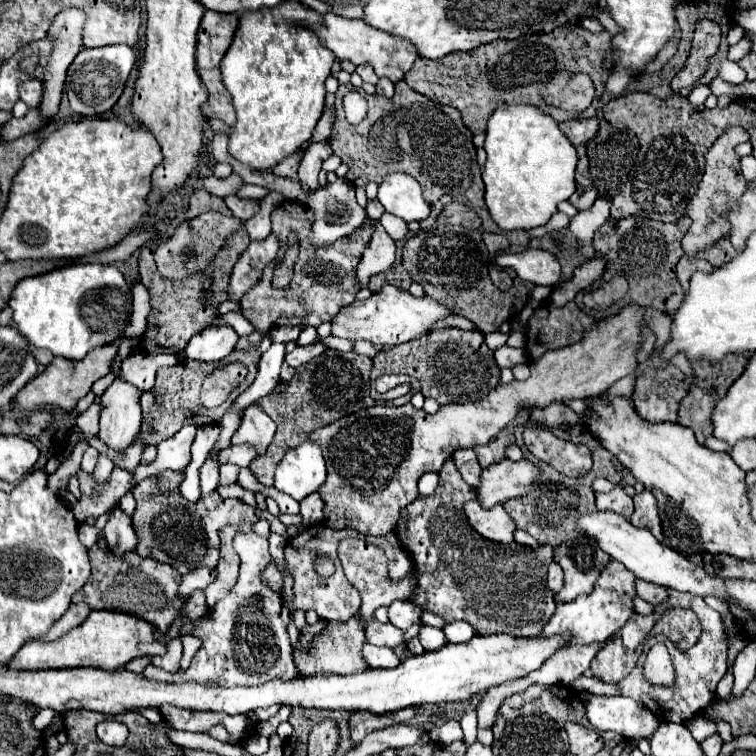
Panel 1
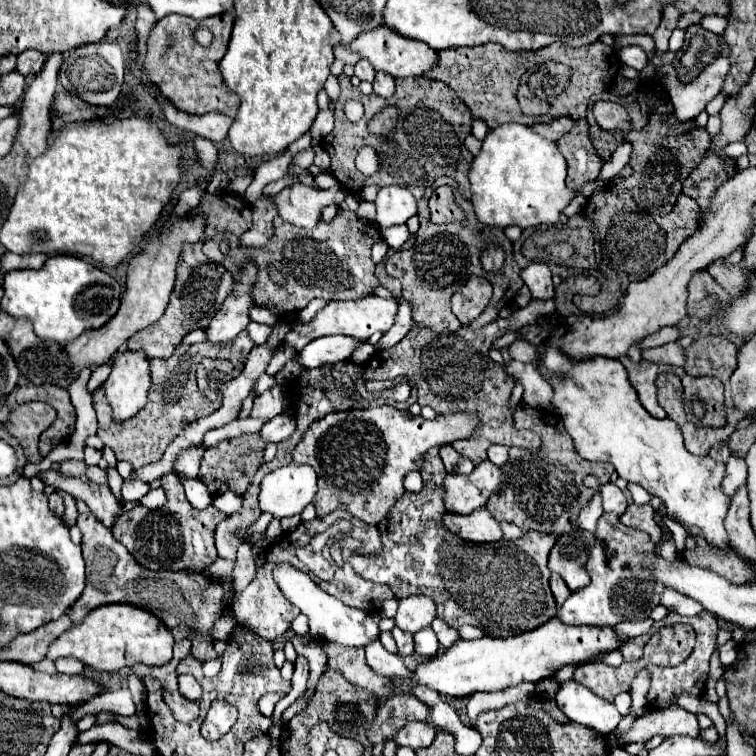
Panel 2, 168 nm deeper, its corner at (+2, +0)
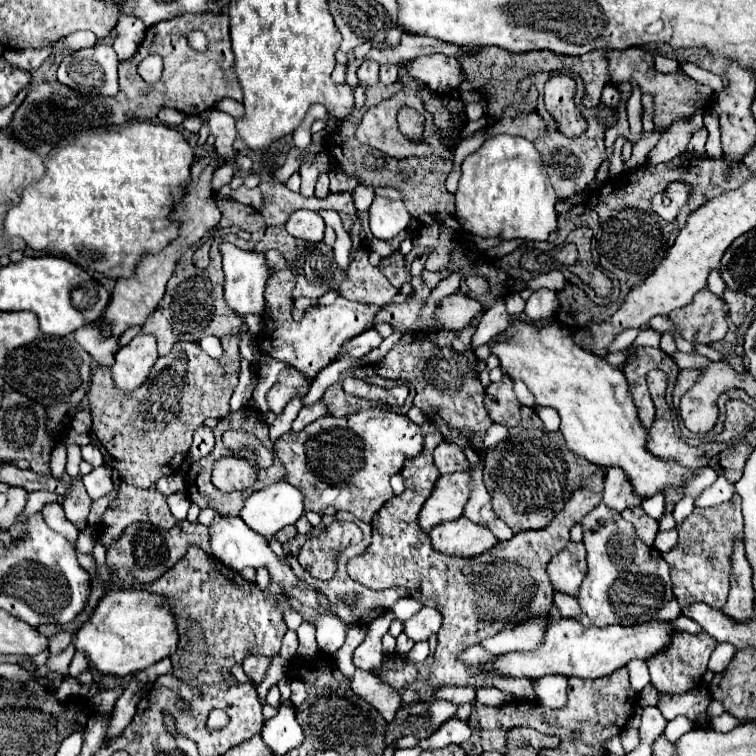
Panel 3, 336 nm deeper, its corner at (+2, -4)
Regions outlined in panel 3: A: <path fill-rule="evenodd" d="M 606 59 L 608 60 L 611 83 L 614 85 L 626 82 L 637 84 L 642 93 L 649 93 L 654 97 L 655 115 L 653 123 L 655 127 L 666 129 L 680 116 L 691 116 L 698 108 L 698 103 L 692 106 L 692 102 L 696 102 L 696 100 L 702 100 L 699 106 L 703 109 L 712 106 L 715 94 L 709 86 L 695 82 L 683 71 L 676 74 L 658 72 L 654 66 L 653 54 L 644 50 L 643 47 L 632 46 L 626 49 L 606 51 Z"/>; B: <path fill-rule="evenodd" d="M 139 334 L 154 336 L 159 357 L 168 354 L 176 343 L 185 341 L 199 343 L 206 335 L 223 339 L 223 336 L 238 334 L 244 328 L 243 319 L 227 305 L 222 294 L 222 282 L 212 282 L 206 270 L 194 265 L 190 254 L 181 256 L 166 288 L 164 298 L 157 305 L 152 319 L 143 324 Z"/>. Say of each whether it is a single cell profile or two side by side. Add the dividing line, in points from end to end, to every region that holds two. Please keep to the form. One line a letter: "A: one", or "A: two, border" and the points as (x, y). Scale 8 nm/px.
A: one
B: one

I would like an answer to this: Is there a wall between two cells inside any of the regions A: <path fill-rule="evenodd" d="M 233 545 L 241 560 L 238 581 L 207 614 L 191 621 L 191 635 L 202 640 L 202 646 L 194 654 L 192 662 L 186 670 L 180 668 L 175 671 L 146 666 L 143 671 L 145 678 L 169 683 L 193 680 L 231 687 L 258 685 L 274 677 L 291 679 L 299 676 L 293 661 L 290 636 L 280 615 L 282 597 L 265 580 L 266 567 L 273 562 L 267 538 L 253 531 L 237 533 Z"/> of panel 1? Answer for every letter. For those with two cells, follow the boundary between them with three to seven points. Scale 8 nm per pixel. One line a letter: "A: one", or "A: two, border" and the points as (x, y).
A: one

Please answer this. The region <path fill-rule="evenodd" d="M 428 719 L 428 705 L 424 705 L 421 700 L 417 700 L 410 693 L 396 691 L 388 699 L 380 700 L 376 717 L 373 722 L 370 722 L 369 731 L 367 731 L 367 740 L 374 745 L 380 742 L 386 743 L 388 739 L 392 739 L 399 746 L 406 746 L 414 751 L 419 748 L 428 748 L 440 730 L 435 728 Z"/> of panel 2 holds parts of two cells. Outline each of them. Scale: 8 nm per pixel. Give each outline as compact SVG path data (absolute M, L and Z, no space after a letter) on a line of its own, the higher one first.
M396 691L388 699L380 700L379 708L370 722L367 740L372 745L386 743L408 723L425 722L429 719L429 706L410 693Z
M430 721L408 723L395 736L392 740L399 746L412 748L418 750L419 748L428 748L434 742L436 735L440 729L435 728Z

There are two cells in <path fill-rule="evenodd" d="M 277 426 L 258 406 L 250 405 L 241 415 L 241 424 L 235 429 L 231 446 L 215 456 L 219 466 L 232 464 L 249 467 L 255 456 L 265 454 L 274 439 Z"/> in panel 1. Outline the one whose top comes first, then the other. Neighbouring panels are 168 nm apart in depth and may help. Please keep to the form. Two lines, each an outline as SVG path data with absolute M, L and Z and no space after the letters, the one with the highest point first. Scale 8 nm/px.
M250 405L241 415L241 424L232 435L231 445L247 445L256 456L265 454L274 439L277 426L258 406Z
M231 445L222 449L215 456L215 463L218 463L219 466L229 463L239 467L249 467L255 456L255 451L247 447L247 445Z

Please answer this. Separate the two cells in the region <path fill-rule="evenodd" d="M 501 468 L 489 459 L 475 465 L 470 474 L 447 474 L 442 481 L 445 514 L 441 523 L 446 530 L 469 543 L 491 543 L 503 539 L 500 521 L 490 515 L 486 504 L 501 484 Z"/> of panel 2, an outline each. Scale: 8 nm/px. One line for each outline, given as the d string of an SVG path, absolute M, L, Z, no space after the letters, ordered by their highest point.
M489 459L476 464L470 474L447 474L442 481L445 513L465 515L486 507L502 475L501 468Z
M486 507L465 515L445 513L441 523L446 530L465 542L491 543L503 539L500 521L496 521Z

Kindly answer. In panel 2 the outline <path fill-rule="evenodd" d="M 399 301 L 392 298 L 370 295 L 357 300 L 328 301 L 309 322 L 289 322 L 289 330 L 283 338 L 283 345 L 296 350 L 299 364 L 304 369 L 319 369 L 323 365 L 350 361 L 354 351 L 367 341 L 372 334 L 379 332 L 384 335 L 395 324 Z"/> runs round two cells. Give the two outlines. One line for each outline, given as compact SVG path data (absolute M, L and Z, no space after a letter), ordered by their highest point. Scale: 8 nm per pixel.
M376 295L365 296L357 300L328 301L328 304L309 322L290 320L289 330L283 338L283 345L291 346L299 353L309 342L323 336L345 335L352 336L356 340L367 341L376 332L384 335L395 324L398 305L399 301L395 297L382 298Z
M330 335L315 338L295 357L304 369L319 369L323 365L350 361L363 341L352 336Z

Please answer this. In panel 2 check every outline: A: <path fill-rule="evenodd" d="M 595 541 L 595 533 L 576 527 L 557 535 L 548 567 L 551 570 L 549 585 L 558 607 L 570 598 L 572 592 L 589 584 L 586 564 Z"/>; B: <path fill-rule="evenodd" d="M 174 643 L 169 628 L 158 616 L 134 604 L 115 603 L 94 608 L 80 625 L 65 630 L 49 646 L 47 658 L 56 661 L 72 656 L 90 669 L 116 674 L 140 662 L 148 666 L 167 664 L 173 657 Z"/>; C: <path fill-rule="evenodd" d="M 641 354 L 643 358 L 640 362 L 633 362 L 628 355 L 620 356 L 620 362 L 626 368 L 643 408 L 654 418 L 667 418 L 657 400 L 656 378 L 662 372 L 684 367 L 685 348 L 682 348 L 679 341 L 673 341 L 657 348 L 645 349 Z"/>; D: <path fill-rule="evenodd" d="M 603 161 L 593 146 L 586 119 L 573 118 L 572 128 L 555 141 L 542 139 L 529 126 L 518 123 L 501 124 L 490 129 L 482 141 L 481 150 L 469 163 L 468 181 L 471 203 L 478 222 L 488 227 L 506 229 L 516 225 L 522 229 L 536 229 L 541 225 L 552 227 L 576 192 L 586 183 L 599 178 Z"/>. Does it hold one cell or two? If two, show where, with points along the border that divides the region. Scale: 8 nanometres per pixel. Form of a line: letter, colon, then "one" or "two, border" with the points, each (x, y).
A: two, border (551, 573), (557, 574), (571, 592)
B: one
C: two, border (643, 358), (667, 362), (673, 368)
D: two, border (555, 141), (554, 144), (566, 162), (564, 182), (575, 192)

